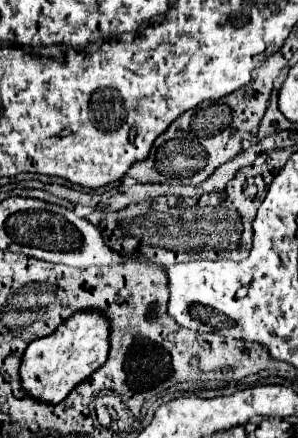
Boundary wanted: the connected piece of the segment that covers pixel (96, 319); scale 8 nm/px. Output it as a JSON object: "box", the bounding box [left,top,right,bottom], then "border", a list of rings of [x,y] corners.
{"box":[20,310,110,402],"border":[[[80,310],[66,318],[54,334],[30,342],[24,352],[20,378],[26,392],[42,402],[62,402],[76,384],[98,370],[110,350],[110,318],[100,310]]]}

